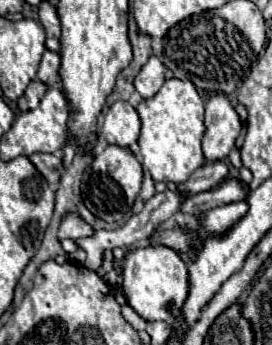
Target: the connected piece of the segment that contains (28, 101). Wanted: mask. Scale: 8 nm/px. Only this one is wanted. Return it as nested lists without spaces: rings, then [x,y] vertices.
[[[34,79],[34,81],[28,85],[26,93],[24,93],[24,95],[17,101],[20,111],[25,112],[31,109],[36,109],[36,107],[38,107],[38,103],[40,103],[40,99],[44,97],[46,89],[48,89],[48,87],[46,87],[46,85],[42,85],[42,81]]]

